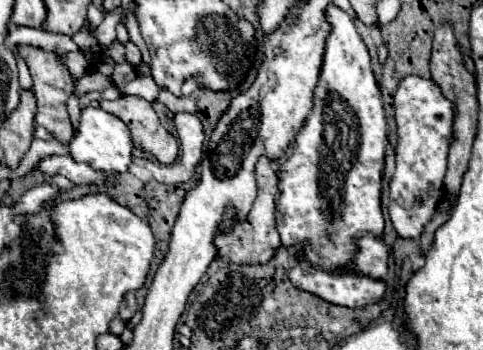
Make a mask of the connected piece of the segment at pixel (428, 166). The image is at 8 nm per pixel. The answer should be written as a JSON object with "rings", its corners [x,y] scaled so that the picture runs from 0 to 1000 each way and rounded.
{"rings":[[[841,217],[816,269],[816,314],[824,349],[824,417],[820,486],[807,520],[803,611],[824,674],[865,680],[890,634],[907,577],[919,566],[915,509],[923,497],[928,411],[936,400],[940,309],[894,229]]]}

